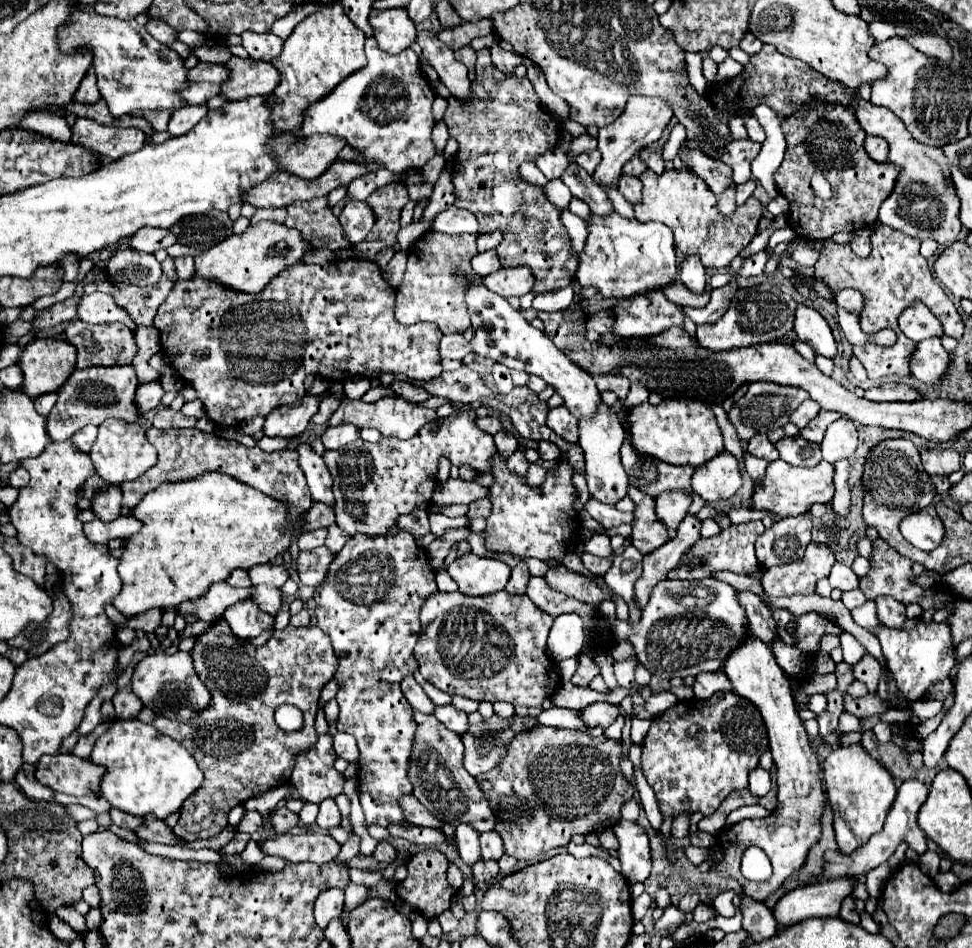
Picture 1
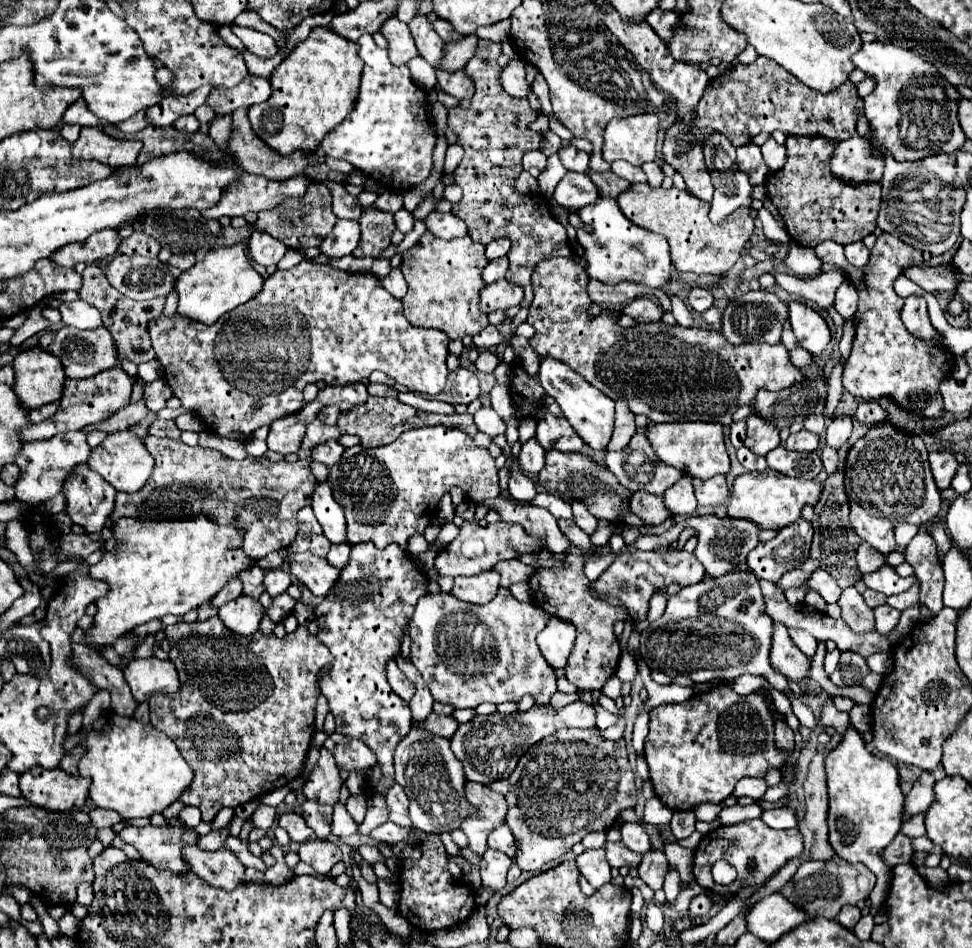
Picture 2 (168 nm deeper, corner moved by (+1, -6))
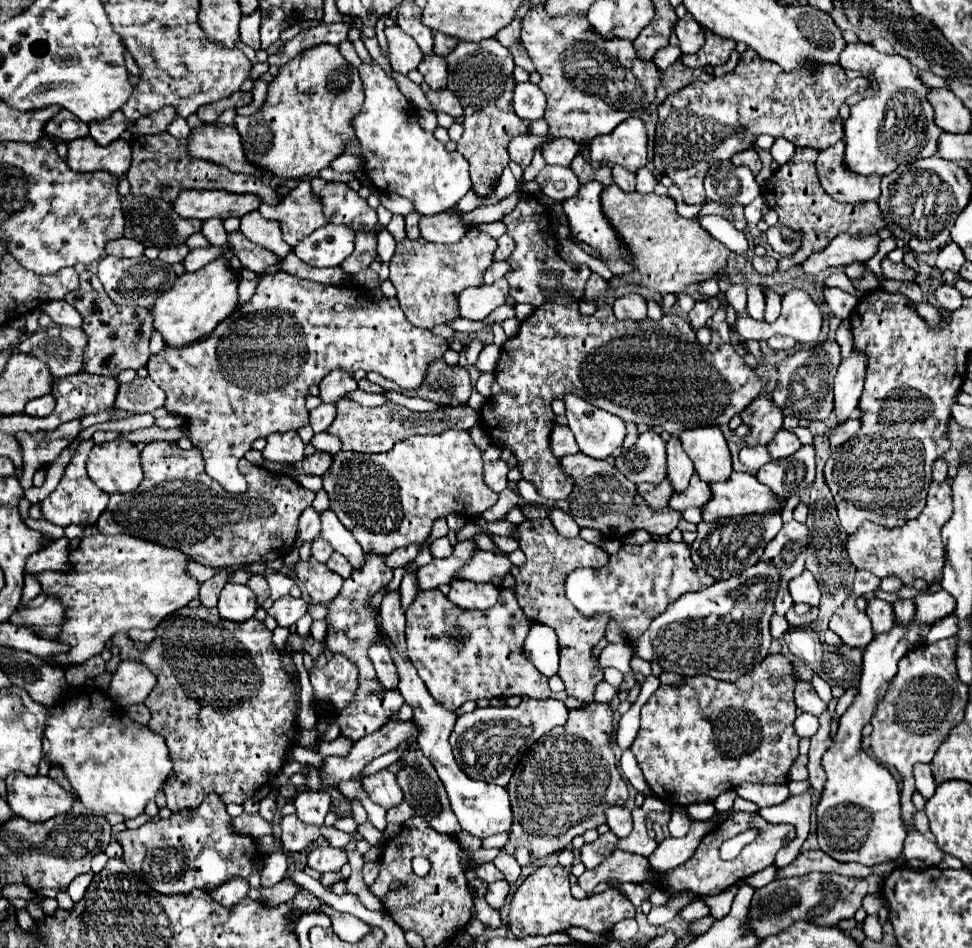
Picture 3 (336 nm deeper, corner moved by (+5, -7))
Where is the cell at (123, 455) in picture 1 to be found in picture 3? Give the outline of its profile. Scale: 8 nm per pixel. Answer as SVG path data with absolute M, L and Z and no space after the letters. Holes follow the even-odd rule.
M126 438L96 444L88 454L88 476L106 494L134 492L142 482L140 450Z

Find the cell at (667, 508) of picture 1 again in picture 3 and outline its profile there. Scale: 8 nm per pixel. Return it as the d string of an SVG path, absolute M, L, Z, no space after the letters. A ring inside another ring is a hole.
M670 436L668 440L668 478L676 492L682 492L688 486L690 476L694 474L692 460L684 454L678 436Z

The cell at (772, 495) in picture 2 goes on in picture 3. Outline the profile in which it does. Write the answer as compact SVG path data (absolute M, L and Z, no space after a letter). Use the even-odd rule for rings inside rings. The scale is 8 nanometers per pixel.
M732 472L728 480L710 484L710 490L712 500L702 508L704 522L714 522L728 516L764 514L782 506L770 488L760 484L758 478L748 472Z

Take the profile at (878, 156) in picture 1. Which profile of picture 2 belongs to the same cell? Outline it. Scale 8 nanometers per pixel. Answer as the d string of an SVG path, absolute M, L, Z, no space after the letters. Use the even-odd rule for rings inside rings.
M860 135L840 141L830 161L832 175L850 183L880 181L884 173L884 155L870 151L872 149L868 149L868 139Z

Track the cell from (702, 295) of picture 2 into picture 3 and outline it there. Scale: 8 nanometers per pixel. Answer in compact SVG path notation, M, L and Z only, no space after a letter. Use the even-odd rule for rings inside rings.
M706 298L706 300L696 302L696 306L692 308L692 312L688 314L688 316L690 316L690 326L692 326L694 330L702 328L702 326L706 324L706 320L712 318L712 314L716 312L718 306L720 306L718 298Z

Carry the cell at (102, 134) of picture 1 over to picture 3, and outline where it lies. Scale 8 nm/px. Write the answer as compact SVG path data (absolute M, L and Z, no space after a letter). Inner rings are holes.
M90 136L76 138L68 144L68 166L76 172L110 172L126 174L132 162L132 150L126 140L116 140L108 146L98 146Z

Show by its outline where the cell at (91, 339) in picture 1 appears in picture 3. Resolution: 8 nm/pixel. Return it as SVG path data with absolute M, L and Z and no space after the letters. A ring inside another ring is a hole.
M50 326L46 330L36 330L32 336L20 340L18 350L22 354L32 354L48 364L54 378L64 378L82 370L86 342L88 338L82 328Z

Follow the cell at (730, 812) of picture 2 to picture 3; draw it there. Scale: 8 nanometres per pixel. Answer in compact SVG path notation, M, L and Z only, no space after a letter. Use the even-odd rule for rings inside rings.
M742 783L736 787L738 796L754 802L758 808L766 808L781 804L790 796L788 786L786 784L764 784L764 786L756 786L756 784Z

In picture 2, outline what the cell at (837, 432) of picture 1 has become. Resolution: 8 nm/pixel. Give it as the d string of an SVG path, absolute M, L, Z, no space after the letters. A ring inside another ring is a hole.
M836 417L834 421L830 421L830 425L826 427L824 439L826 445L832 449L840 449L852 435L852 419L850 417Z

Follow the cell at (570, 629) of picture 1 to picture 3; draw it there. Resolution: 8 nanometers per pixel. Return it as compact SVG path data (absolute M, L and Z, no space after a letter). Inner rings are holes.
M532 624L524 640L524 654L544 676L558 672L558 640L552 628L544 624Z

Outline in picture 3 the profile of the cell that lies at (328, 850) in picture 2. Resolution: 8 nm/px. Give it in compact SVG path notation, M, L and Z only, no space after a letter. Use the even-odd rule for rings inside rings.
M318 846L308 854L308 866L318 872L340 872L346 864L346 850L332 846Z

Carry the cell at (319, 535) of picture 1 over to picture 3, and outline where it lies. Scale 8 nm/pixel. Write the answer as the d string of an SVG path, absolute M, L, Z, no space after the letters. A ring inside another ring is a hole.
M316 538L316 542L312 544L312 556L318 560L318 562L326 562L330 556L332 556L332 546L324 540L324 538Z

